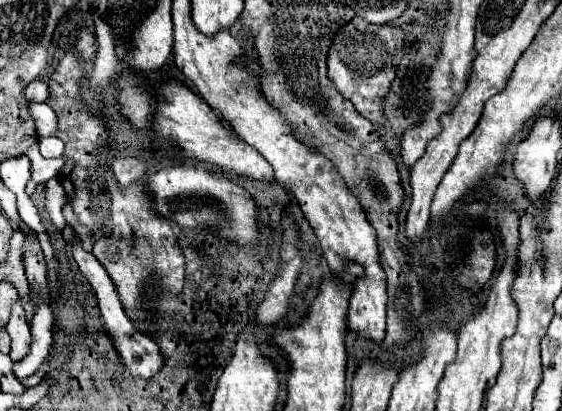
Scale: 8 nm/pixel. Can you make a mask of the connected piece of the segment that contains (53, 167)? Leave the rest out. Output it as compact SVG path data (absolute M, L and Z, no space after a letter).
M37 143L31 147L31 151L27 153L27 157L31 161L31 179L27 183L25 192L27 195L31 195L31 193L35 192L37 185L43 185L51 177L57 177L59 175L61 167L63 167L63 159L61 157L59 159L45 159L45 157L41 157Z

